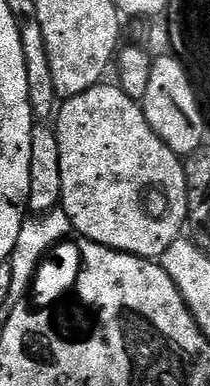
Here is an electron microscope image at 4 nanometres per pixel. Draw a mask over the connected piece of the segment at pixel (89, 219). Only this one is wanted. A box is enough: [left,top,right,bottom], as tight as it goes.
[53,83,188,259]

